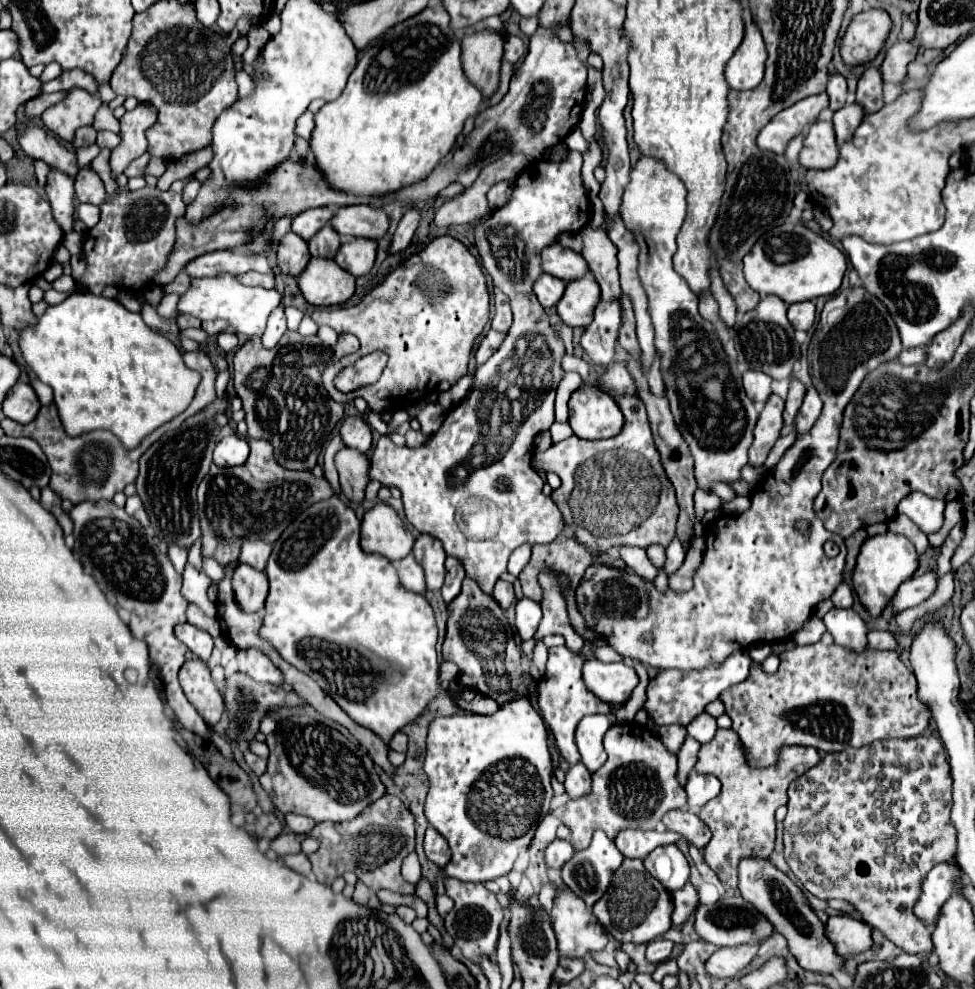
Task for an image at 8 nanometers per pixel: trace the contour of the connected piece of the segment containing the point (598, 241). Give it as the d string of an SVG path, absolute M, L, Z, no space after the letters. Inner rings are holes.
M585 226L583 236L583 258L589 264L589 270L595 274L601 286L601 302L613 302L621 296L619 272L617 272L617 248L609 240L603 228Z

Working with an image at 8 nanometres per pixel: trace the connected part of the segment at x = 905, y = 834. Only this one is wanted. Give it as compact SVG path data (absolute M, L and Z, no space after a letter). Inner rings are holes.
M917 736L917 738L909 738L909 740L893 738L893 740L873 742L869 746L857 748L857 750L843 750L841 754L825 754L817 766L813 766L809 772L805 772L797 780L793 780L789 786L787 816L783 820L783 824L785 824L785 834L783 834L785 860L791 868L791 872L801 880L801 884L807 892L811 892L813 896L817 896L821 900L839 898L839 900L849 902L861 914L863 922L867 922L871 928L879 930L885 938L889 938L889 942L893 942L903 952L909 952L909 954L933 952L931 928L925 922L921 922L921 918L915 916L913 906L917 904L917 900L921 896L921 884L923 884L927 872L941 862L955 860L957 830L951 824L951 806L953 806L951 794L953 794L953 778L949 774L949 762L945 758L945 748L941 746L941 740L935 736Z

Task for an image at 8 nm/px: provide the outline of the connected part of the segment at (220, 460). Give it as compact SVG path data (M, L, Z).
M231 434L217 442L213 452L213 462L217 466L241 466L245 464L247 456L249 456L247 440L239 438L237 434Z

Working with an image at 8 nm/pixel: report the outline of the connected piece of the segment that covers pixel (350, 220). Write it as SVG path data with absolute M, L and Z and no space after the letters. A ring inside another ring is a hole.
M371 204L343 206L329 222L341 236L361 236L377 240L389 228L389 218L381 208Z

